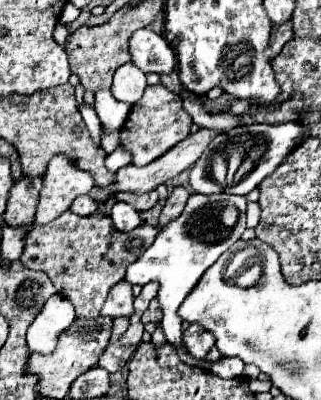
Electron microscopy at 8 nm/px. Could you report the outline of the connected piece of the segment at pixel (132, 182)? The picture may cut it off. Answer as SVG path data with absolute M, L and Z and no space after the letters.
M200 128L198 132L190 134L190 136L184 138L182 142L178 142L172 150L168 150L164 156L160 156L158 160L150 162L148 166L144 166L144 168L138 168L138 166L124 166L124 168L120 168L120 170L116 172L116 182L114 182L112 186L106 186L106 188L94 188L94 190L90 192L90 196L92 196L94 200L106 200L112 192L120 192L120 190L128 190L128 192L136 192L136 194L150 192L150 190L154 190L158 184L164 184L164 182L172 180L174 176L178 176L180 172L184 172L186 168L190 168L190 166L202 156L202 152L208 148L208 144L212 142L212 138L218 136L218 134L220 134L218 130Z

